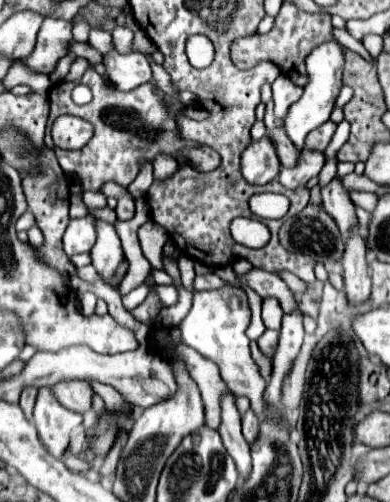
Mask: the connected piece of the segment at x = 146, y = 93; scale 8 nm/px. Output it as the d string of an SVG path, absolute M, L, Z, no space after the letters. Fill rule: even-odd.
M92 66L84 72L80 82L90 86L90 90L94 94L94 100L86 106L78 106L70 98L70 92L76 86L76 82L62 82L62 84L56 84L50 88L50 92L48 92L50 118L48 118L48 126L46 126L44 144L50 150L54 150L58 164L62 166L62 170L66 174L76 174L80 178L82 190L98 192L104 182L116 182L126 188L138 174L138 158L152 160L160 152L176 156L178 162L190 162L192 166L196 166L198 170L204 170L204 172L218 168L220 156L212 148L204 150L202 146L194 146L180 138L176 122L172 118L168 118L166 102L162 102L154 94L152 84L142 84L142 88L134 88L130 92L118 92L118 88L112 88L112 84L108 84L100 74L96 74L96 70ZM62 114L80 116L80 118L88 120L90 124L94 124L94 136L84 148L62 150L54 144L54 140L50 136L52 122ZM140 114L142 114L142 126L140 126Z

